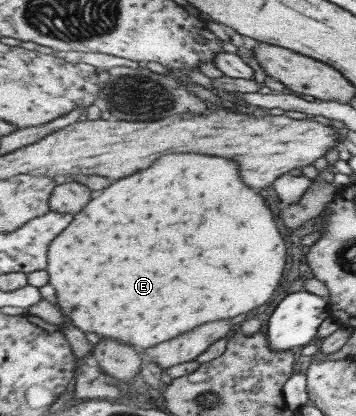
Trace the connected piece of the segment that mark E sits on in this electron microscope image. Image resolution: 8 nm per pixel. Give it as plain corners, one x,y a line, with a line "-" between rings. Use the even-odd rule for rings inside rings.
197,153
161,157
151,169
113,183
97,199
93,199
91,205
83,209
83,213
75,217
75,221
71,223
71,229
67,229
63,237
57,237
54,241
55,243
50,245
49,265
46,271
49,277
48,283
55,287
64,315
69,315
72,323
85,333
96,333
99,337
119,339
127,345
142,347
144,350
171,341
209,321
231,319
231,317
239,319
239,316
265,305
275,295
275,289
281,283
288,260
287,244
277,227
277,221
271,209
267,207
267,201
243,183
237,163
225,157
209,157
209,155
197,155

